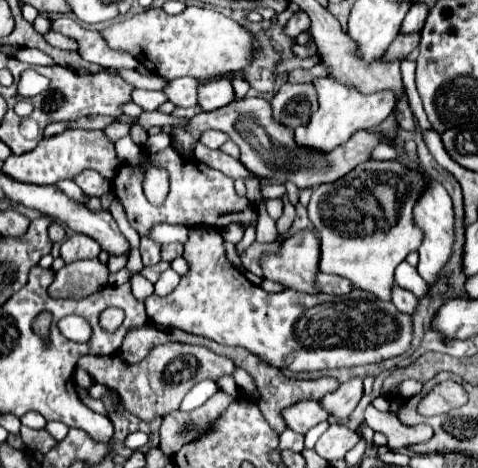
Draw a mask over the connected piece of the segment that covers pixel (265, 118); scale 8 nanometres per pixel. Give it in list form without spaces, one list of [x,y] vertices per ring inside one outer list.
[[[246,97],[242,101],[232,101],[230,105],[226,105],[222,109],[198,113],[190,119],[188,129],[172,129],[172,137],[184,151],[192,151],[196,139],[206,129],[220,129],[220,131],[228,133],[230,139],[240,147],[240,153],[242,153],[240,161],[246,165],[246,169],[260,175],[264,179],[264,183],[294,181],[298,189],[316,187],[316,185],[330,183],[330,181],[344,177],[350,169],[354,169],[356,165],[370,159],[370,151],[380,143],[380,137],[382,137],[372,131],[358,131],[358,133],[354,133],[354,137],[348,143],[340,145],[338,149],[332,149],[326,155],[314,153],[314,151],[310,153],[294,143],[294,133],[290,129],[272,121],[272,109],[270,109],[268,101],[262,97]]]

